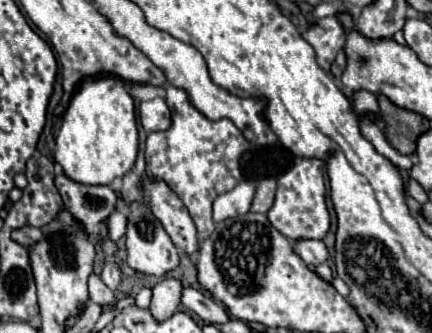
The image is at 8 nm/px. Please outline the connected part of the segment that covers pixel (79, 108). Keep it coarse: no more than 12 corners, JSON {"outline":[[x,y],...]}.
{"outline":[[118,76],[86,78],[54,160],[110,184],[138,154],[134,100]]}

